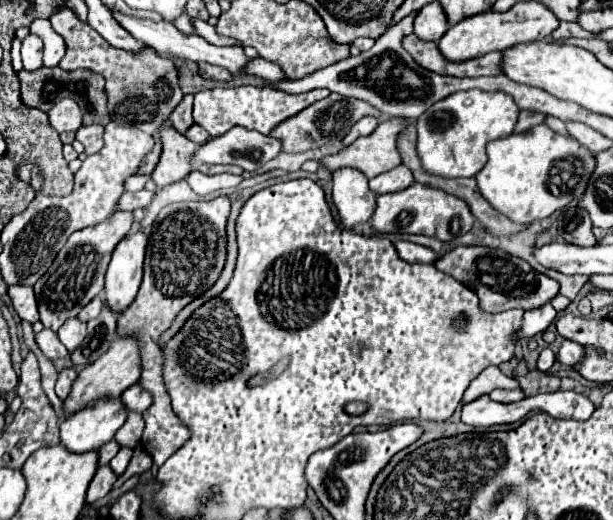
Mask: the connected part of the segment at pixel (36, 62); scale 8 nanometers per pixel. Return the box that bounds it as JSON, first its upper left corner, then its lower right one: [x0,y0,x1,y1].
[22,34,42,72]

